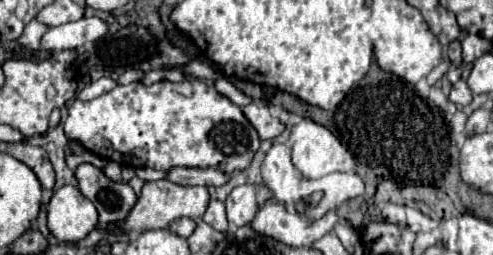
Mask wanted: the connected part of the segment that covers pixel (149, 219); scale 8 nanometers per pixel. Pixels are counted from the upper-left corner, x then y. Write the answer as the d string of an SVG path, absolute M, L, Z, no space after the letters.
M157 180L157 182L147 182L143 186L143 192L131 210L129 218L123 222L123 228L127 232L143 232L143 230L155 230L155 228L167 228L169 222L177 218L191 218L197 220L205 214L209 204L209 190L207 186L179 186L171 184L169 180Z

